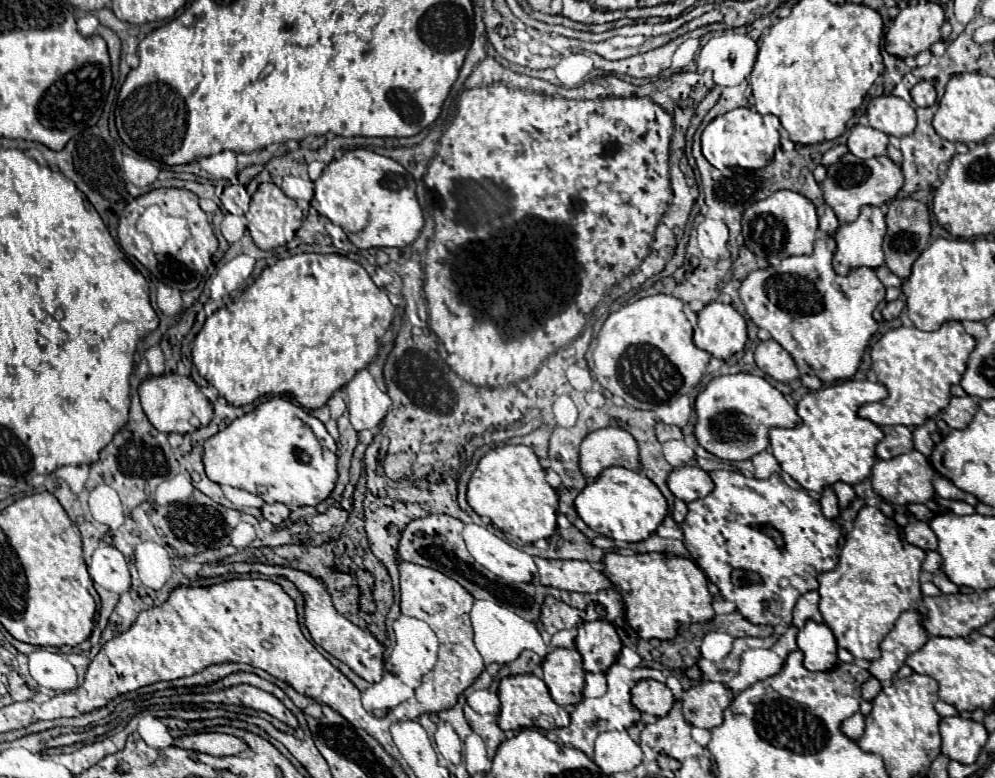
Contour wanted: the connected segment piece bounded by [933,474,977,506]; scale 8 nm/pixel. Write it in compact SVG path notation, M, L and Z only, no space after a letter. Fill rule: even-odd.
M935 474L935 478L933 478L933 488L935 488L937 496L941 496L941 498L947 498L947 500L963 500L963 502L969 502L973 506L977 504L977 498L975 496L959 490L957 486L953 486L949 480L945 480L939 474Z

